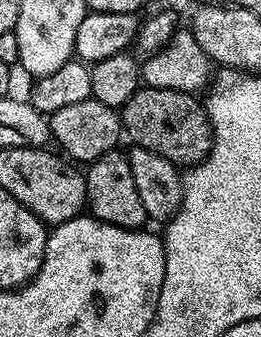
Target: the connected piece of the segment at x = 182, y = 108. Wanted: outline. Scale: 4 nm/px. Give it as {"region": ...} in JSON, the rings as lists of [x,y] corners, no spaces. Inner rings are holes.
{"region":[[[143,86],[121,107],[121,117],[126,137],[134,145],[149,148],[180,168],[204,162],[211,150],[211,121],[206,105],[196,95]]]}

